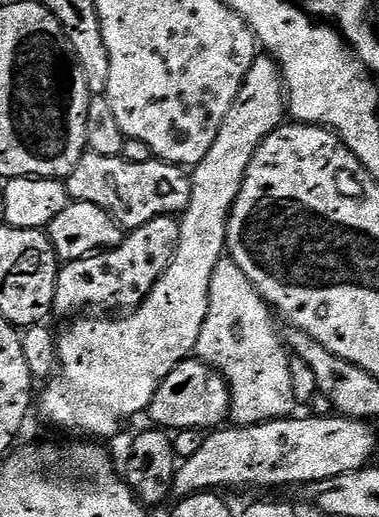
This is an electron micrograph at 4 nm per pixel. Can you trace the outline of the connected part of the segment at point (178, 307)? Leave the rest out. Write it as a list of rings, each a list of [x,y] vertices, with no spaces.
[[[259,54],[255,62],[251,62],[251,70],[247,70],[247,78],[243,78],[243,86],[231,102],[231,110],[227,110],[227,118],[223,118],[223,126],[219,126],[219,134],[215,134],[215,142],[211,142],[211,150],[203,157],[203,162],[192,165],[189,181],[191,182],[191,198],[184,212],[180,213],[179,242],[167,270],[155,282],[151,294],[128,314],[89,314],[84,318],[72,321],[70,328],[65,328],[57,336],[57,362],[59,375],[44,385],[45,393],[40,393],[39,408],[41,416],[49,424],[62,424],[65,428],[74,428],[77,432],[86,432],[86,437],[96,438],[105,442],[121,428],[124,420],[137,416],[148,409],[155,398],[159,386],[175,370],[179,364],[190,359],[197,347],[197,339],[203,330],[203,322],[209,317],[209,291],[211,290],[211,274],[215,274],[215,266],[226,255],[227,226],[229,215],[235,206],[235,198],[239,198],[239,190],[243,186],[243,178],[247,174],[247,166],[251,166],[251,158],[255,158],[255,150],[287,120],[287,89],[281,79],[281,67],[268,54]]]

